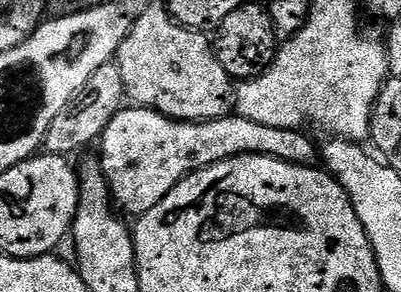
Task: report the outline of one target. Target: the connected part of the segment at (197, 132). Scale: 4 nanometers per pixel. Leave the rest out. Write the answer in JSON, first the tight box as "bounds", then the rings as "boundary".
{"bounds":[100,108,320,215],"boundary":[[[123,108],[116,116],[112,116],[108,128],[102,133],[100,139],[100,147],[102,146],[100,161],[102,171],[106,173],[106,179],[110,185],[110,196],[127,215],[147,214],[189,174],[195,174],[197,170],[203,170],[206,166],[241,154],[272,156],[276,160],[284,160],[288,164],[297,166],[314,166],[320,158],[319,143],[314,143],[306,132],[292,128],[272,128],[269,124],[256,124],[256,120],[248,120],[237,112],[228,113],[223,118],[209,118],[207,122],[182,122],[179,118],[169,118],[159,110],[130,109],[134,110]]]}

